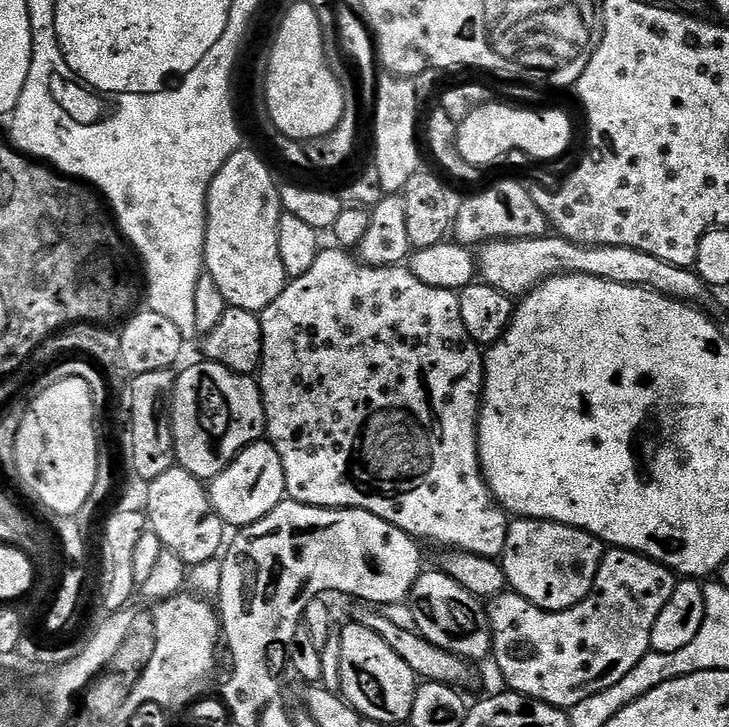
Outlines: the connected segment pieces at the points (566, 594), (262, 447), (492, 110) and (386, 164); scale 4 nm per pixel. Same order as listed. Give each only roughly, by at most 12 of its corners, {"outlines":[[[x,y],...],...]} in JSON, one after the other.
{"outlines":[[[516,518],[498,559],[507,587],[565,612],[594,586],[605,545]],[[271,442],[243,448],[210,482],[214,510],[239,530],[285,499]],[[493,102],[457,127],[477,170],[511,152],[556,160],[572,120]],[[382,75],[376,160],[385,194],[421,171],[417,81]]]}

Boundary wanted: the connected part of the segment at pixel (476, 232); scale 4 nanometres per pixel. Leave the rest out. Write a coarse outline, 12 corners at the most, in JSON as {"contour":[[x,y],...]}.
{"contour":[[500,180],[456,209],[455,239],[549,235],[527,183]]}

